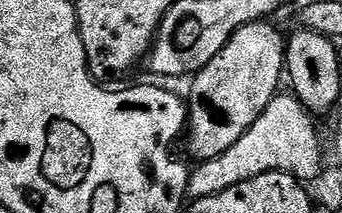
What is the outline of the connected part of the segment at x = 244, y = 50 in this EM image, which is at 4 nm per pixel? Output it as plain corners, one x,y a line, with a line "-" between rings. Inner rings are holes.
255,21
249,25
243,25
238,32
202,67
200,72
191,78
192,94
187,94
186,104
188,107
188,123
186,126
186,142
188,141
188,153
193,157
193,162
209,161
222,151
230,151
250,127
270,107
270,103
281,92
280,76
285,76
284,50
286,48
285,38
280,38
278,30
268,21

